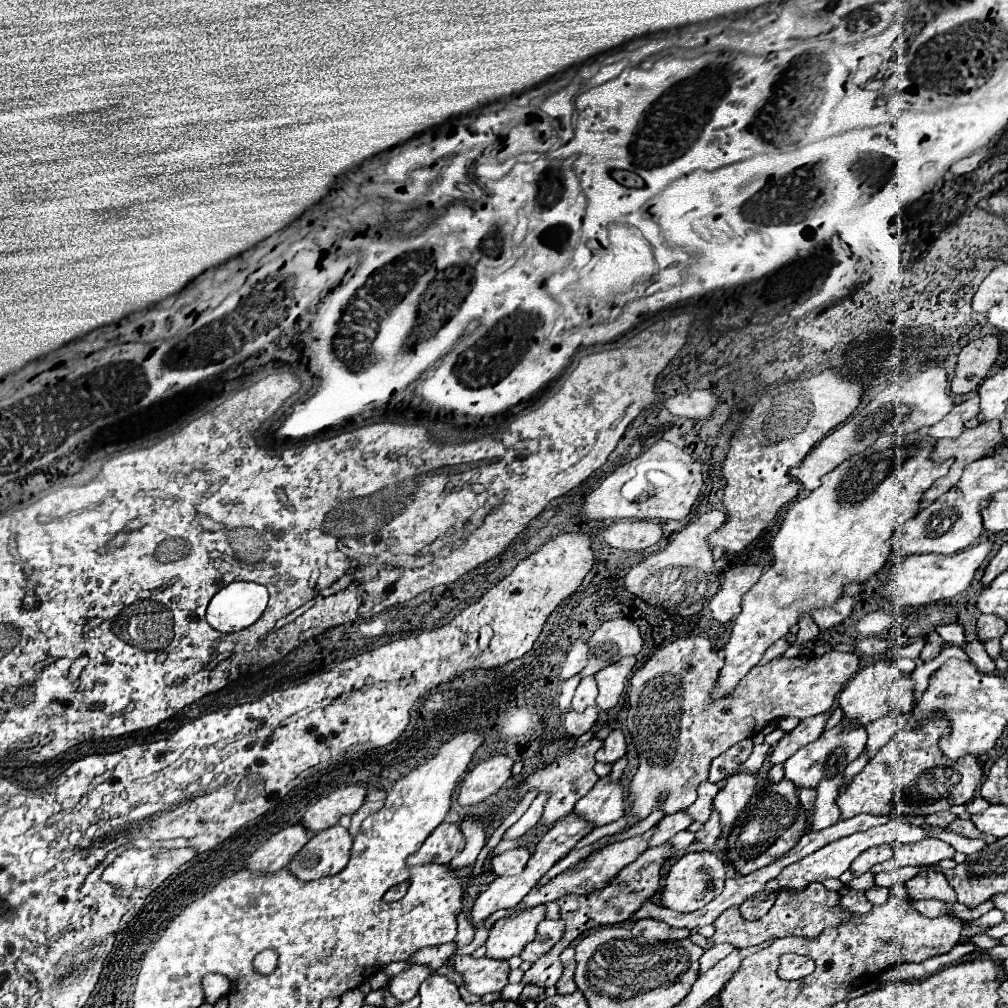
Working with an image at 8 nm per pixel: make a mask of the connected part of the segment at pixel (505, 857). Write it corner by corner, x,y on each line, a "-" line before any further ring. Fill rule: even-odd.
527,848
507,850
507,852
503,852
503,854
493,858
491,870
497,876
515,876
515,874
521,874
525,870
525,864
527,864
529,856
531,856
531,852

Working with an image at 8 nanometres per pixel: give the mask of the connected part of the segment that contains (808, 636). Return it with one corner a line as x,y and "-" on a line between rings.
801,616
801,622
799,622
799,632
797,632
797,638
795,638
795,644
797,646
803,646
805,642
809,642
809,640
815,640
817,638
817,634
819,634
819,628
817,628
817,624
813,622
813,618
811,616

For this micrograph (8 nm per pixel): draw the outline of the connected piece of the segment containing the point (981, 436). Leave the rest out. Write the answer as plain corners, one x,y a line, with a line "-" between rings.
997,420
981,422
977,428
965,430
955,440
951,440
951,438
937,440
935,448
933,448
933,462
941,464
941,462
953,458
953,464
941,480
937,480
929,490
923,493
921,502
932,504
933,500
937,500
943,492
947,492
951,486
955,486
959,482
961,472
967,464
983,458
985,454
989,454
989,450
993,450
1001,442
1003,442
1003,436
999,432

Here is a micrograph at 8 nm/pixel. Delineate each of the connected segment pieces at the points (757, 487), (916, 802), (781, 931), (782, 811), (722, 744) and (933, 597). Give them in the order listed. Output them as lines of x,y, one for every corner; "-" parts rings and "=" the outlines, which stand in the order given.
827,370
807,380
773,386
759,398
729,442
721,470
727,480
723,494
727,520
709,536
711,548
719,546
729,554
741,552
767,528
781,508
799,494
801,484
791,476
791,468
799,466
821,438
847,420
859,406
861,394
861,384
839,378
=
933,718
919,728
903,728
897,732
839,796
837,806
841,808
841,820
857,814
899,814
901,818
915,818
971,802
981,782
981,766
973,756
963,756
957,762
945,758
945,754
937,748
937,740
947,732
949,722
945,718
=
813,882
809,884
809,888
803,888
801,892
781,892
773,904
773,908
761,918
761,920
741,920
739,914
739,906
731,906
727,908
727,912
723,912
715,922
715,934
713,934
713,944
721,944
721,942
731,942
735,948
743,948
743,946
755,946
755,944
763,944
771,938
783,938
783,936
803,936
809,940
815,940
817,936
821,936
821,932
825,928
837,928
845,922
849,922
849,918
853,916
853,912
849,912
847,908
841,908
841,896
837,892
827,890
821,882
=
785,778
779,784
765,784
763,790
751,798
747,810
739,818
737,828
729,836
729,860
739,874
751,874
789,852
803,836
805,828
807,814
801,808
795,786
=
690,635
667,644
633,674
627,730
635,738
639,768
629,784
633,804
627,816
637,822
657,808
665,814
689,808
697,800
697,786
707,780
711,760
729,746
753,738
769,722
787,716
803,720
829,712
837,694
859,672
859,656
855,652
827,652
821,658
775,658
765,666
751,668
735,692
711,700
721,668
723,656
711,648
709,639
=
983,540
975,546
969,546
957,552
955,556
941,556
941,554
909,556
905,562
893,568
893,574
887,586
883,588
883,596
895,600
901,606
921,606
921,604
931,604
943,598
953,598
971,584
975,570
983,564
991,548
993,548
993,540

